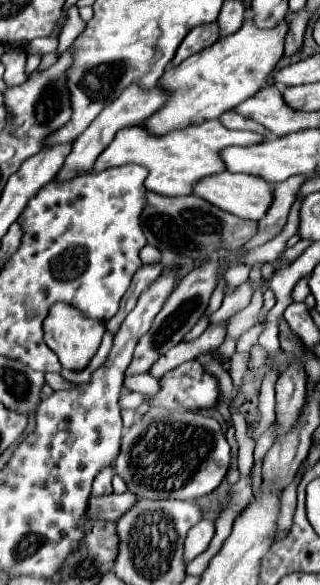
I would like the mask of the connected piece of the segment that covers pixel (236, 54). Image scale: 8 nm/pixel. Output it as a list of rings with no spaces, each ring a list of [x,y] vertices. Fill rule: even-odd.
[[[245,17],[239,31],[217,39],[211,47],[203,49],[203,53],[195,53],[181,65],[167,69],[159,85],[169,91],[169,101],[157,113],[145,119],[147,131],[167,133],[173,129],[183,129],[191,125],[191,121],[201,123],[207,119],[217,119],[225,111],[253,97],[265,85],[269,73],[283,57],[287,19],[279,23],[281,25],[271,29],[259,29],[251,17]]]

